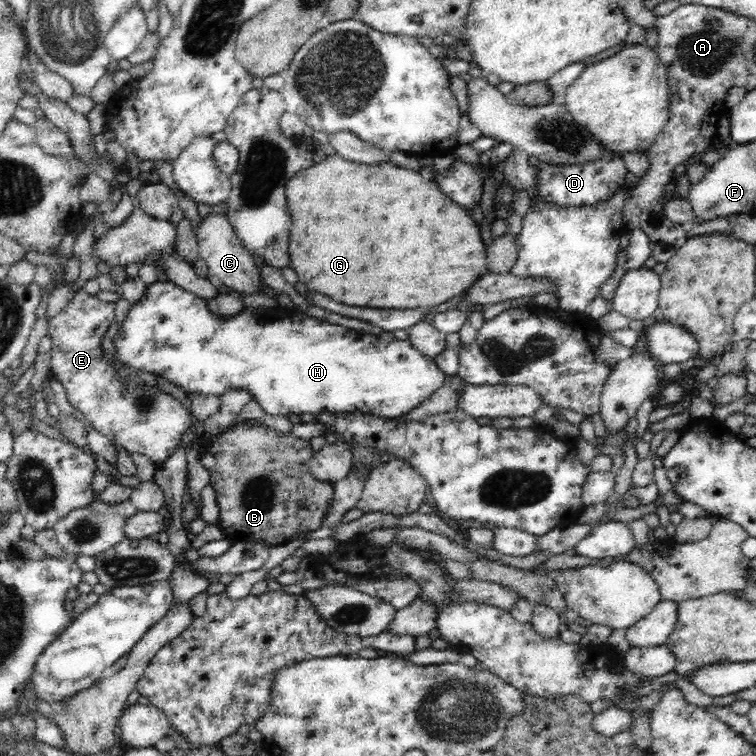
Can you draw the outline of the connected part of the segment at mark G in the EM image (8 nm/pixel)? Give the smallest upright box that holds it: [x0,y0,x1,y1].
[285,154,487,308]

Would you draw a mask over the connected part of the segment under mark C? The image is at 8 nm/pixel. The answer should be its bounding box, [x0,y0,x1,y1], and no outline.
[195,212,262,294]

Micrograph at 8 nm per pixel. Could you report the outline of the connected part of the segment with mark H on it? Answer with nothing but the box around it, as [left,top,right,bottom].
[108,281,447,419]

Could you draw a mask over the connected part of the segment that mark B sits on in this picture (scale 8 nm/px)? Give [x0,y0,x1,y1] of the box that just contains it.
[209,421,333,545]

